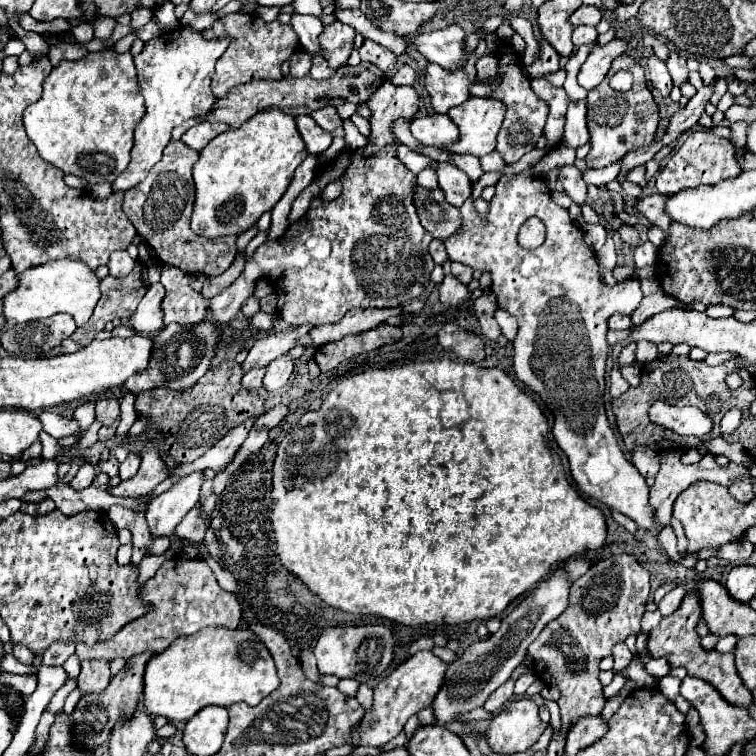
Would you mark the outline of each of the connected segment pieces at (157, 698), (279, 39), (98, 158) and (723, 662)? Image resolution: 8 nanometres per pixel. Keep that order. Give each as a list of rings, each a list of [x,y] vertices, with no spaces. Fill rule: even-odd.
[[[206,627],[190,637],[178,637],[146,663],[142,703],[146,713],[164,715],[168,721],[178,723],[188,721],[206,705],[230,707],[238,701],[258,705],[278,683],[274,659],[252,631]]]
[[[230,13],[226,17],[220,17],[210,29],[204,31],[204,35],[212,39],[220,39],[220,37],[232,39],[230,47],[216,63],[216,75],[212,79],[214,97],[226,97],[230,89],[256,79],[280,81],[284,77],[282,63],[298,47],[298,35],[294,35],[294,29],[290,25],[284,25],[280,21],[266,23],[258,15],[250,15],[250,13]]]
[[[108,49],[54,67],[42,97],[24,111],[24,127],[44,161],[88,183],[112,183],[130,161],[132,135],[144,115],[134,57]]]
[[[688,591],[682,605],[670,617],[664,617],[660,621],[660,625],[650,631],[650,635],[648,635],[650,657],[654,657],[654,659],[664,657],[670,667],[684,667],[690,677],[706,679],[732,705],[738,705],[738,707],[752,705],[752,693],[746,691],[746,687],[742,687],[742,681],[738,679],[738,673],[734,671],[734,655],[732,653],[720,653],[716,649],[706,651],[700,645],[700,637],[696,633],[698,621],[700,621],[698,597],[694,595],[694,591]]]

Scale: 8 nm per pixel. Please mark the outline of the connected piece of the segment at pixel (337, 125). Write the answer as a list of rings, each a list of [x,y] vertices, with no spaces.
[[[328,105],[328,107],[318,109],[311,114],[311,117],[320,127],[332,134],[332,136],[345,136],[343,120],[339,117],[335,107]]]

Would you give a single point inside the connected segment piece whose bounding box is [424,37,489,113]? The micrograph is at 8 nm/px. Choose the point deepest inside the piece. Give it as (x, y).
(447, 88)

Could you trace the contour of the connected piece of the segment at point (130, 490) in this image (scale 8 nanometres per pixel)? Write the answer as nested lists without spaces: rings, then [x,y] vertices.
[[[146,439],[142,445],[142,451],[140,451],[140,457],[142,457],[142,465],[132,479],[120,481],[120,485],[111,488],[109,487],[110,477],[105,473],[100,473],[94,478],[92,485],[112,493],[112,495],[122,495],[122,497],[140,497],[140,495],[152,493],[154,487],[170,475],[164,459],[160,455],[158,441]]]

